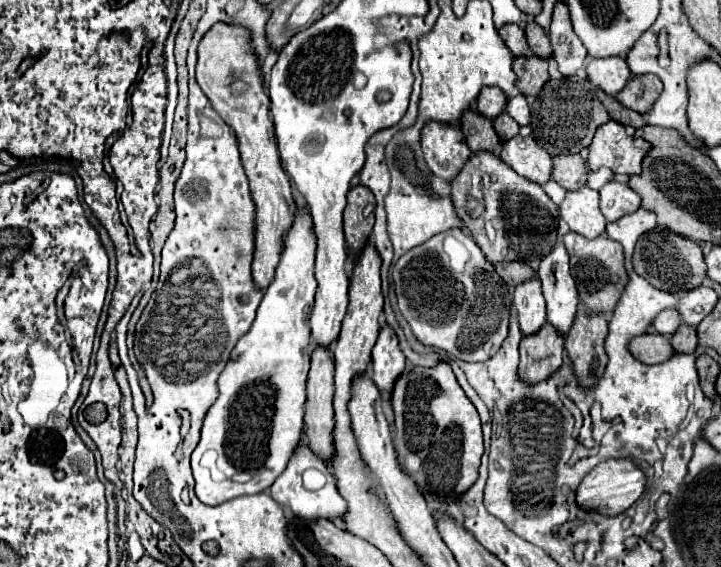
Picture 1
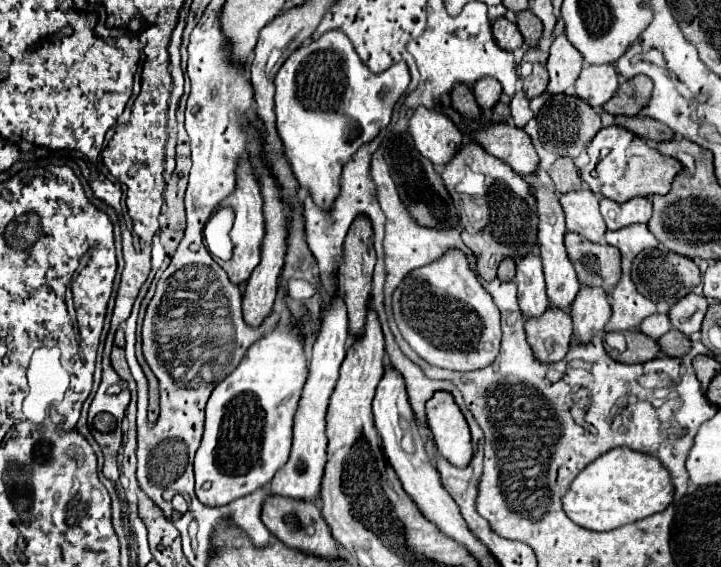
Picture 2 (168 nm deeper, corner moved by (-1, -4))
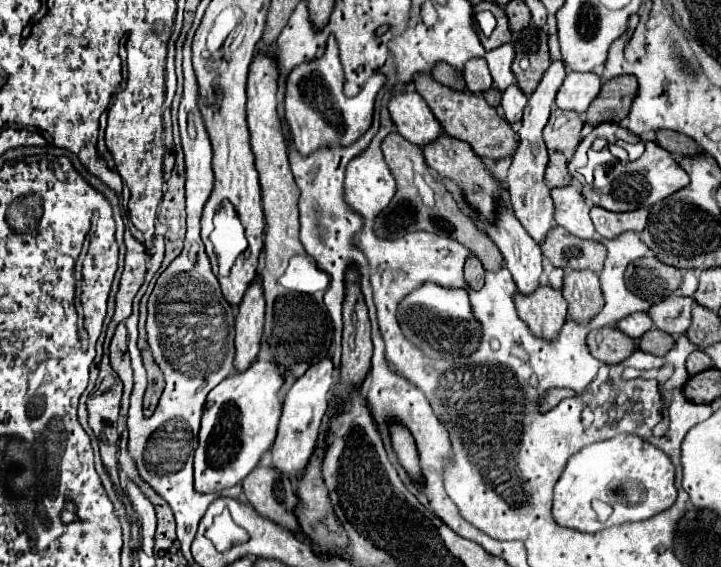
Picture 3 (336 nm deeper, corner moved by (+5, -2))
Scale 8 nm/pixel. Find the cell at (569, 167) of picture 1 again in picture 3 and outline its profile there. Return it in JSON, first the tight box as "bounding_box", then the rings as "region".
{"bounding_box":[546,152,572,188],"region":[[[552,152],[550,162],[546,166],[546,184],[548,184],[548,188],[568,186],[570,180],[572,180],[572,176],[568,172],[568,160],[564,158],[562,152]]]}

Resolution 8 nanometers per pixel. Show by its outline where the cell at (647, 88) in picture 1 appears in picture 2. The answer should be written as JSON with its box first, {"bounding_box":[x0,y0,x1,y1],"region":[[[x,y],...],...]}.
{"bounding_box":[602,76,652,116],"region":[[[634,76],[618,86],[618,92],[602,106],[612,116],[634,116],[638,114],[652,96],[652,80],[648,76]]]}

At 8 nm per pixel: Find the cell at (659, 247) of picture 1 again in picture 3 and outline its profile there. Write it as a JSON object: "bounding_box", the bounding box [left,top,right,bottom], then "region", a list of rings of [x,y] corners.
{"bounding_box":[626,256,682,302],"region":[[[656,256],[638,258],[626,268],[626,286],[636,296],[648,302],[660,302],[678,292],[682,272],[660,262]]]}

